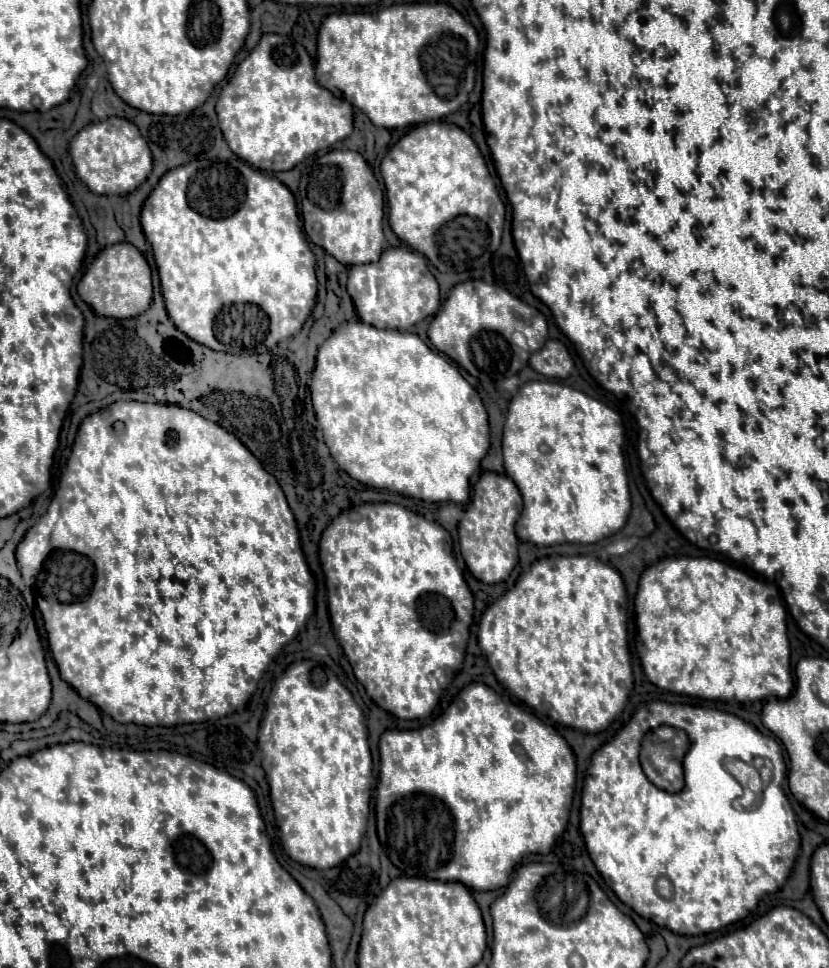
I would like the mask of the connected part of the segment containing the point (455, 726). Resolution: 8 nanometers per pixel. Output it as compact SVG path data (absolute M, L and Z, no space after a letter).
M471 683L463 687L453 703L439 715L433 723L418 729L391 729L381 735L379 741L381 769L379 783L376 787L375 812L376 829L383 851L389 855L391 863L399 867L399 871L407 877L427 877L439 881L461 881L469 889L491 891L509 883L509 875L513 867L531 853L549 853L556 842L556 837L565 829L569 819L569 807L573 801L573 785L575 785L575 755L567 741L547 723L543 723L533 713L527 713L519 705L503 701L489 685Z

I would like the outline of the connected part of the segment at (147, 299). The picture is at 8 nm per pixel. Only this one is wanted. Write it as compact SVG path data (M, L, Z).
M115 243L105 247L89 265L77 285L79 297L91 305L99 315L113 319L131 319L147 311L153 299L151 269L141 251L131 243Z

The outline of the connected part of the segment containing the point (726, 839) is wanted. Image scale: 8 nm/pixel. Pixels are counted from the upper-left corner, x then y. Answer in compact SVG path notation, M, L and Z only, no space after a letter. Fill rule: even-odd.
M653 701L638 706L621 731L593 753L583 795L581 795L580 831L589 857L593 859L603 881L613 893L631 907L643 919L667 927L679 935L703 935L719 931L757 907L761 895L773 893L783 887L799 851L799 831L795 813L783 793L785 763L779 743L759 733L753 725L745 723L737 715L712 708L693 705L673 705L665 701ZM657 725L671 725L685 729L691 741L691 749L685 755L685 787L677 793L655 787L641 769L639 743L647 729ZM769 757L773 763L773 781L763 791L763 801L753 811L737 811L731 801L741 795L739 783L721 781L721 767L725 759ZM667 875L675 885L671 899L663 899L657 889L657 877Z

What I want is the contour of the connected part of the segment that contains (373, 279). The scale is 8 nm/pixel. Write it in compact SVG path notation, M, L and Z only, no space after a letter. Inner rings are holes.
M389 247L377 263L349 267L347 293L355 303L359 319L377 329L405 331L439 309L437 281L429 273L425 257L409 247Z

